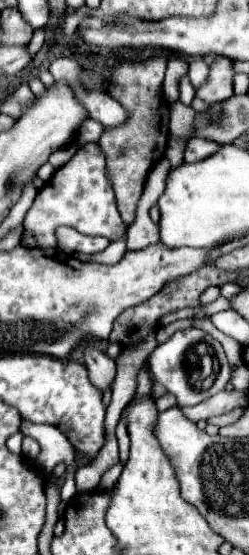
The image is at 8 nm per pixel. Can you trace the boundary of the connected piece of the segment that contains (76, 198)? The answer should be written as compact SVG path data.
M84 144L64 166L60 166L54 176L50 178L48 184L44 184L32 204L32 208L28 210L26 218L24 218L24 228L30 230L34 234L34 238L38 240L38 246L54 246L54 230L58 226L72 226L82 234L90 234L90 236L104 236L108 240L118 240L120 236L126 234L126 224L120 218L120 212L116 208L116 200L114 200L114 192L110 188L110 182L106 178L106 168L104 168L104 156L98 148L98 144Z

